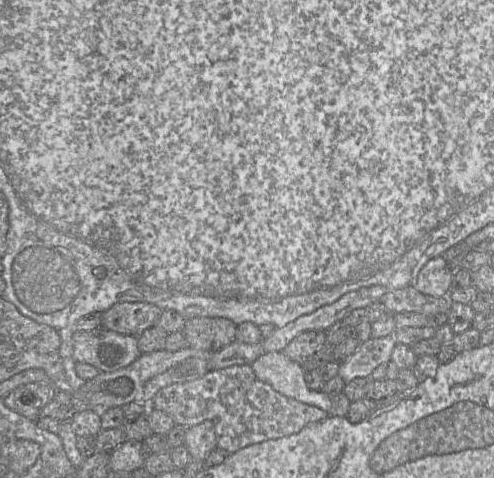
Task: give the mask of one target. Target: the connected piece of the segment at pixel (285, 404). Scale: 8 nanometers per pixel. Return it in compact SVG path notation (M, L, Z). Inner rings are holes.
M251 365L209 370L195 380L165 386L155 394L148 408L167 413L175 424L185 427L206 420L212 421L216 430L217 447L230 455L253 445L296 434L308 424L322 421L329 416L318 407L275 391L256 377Z

